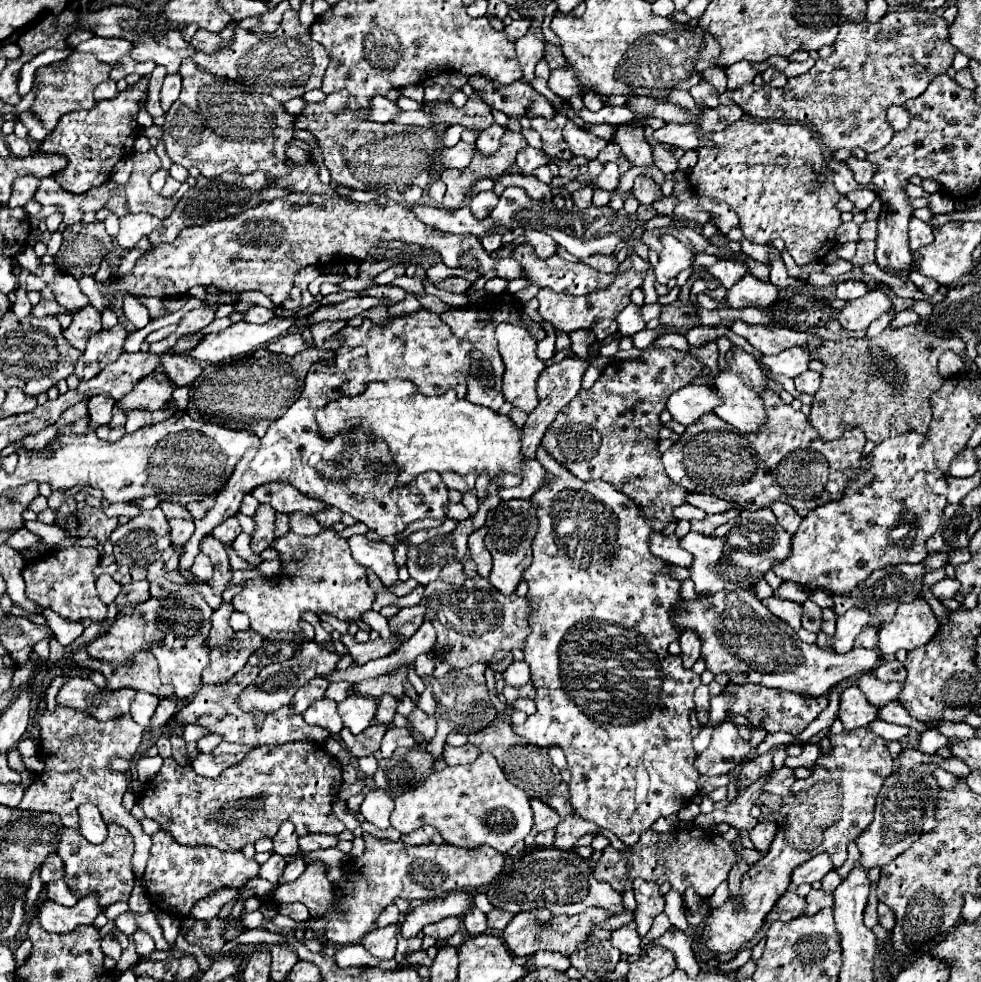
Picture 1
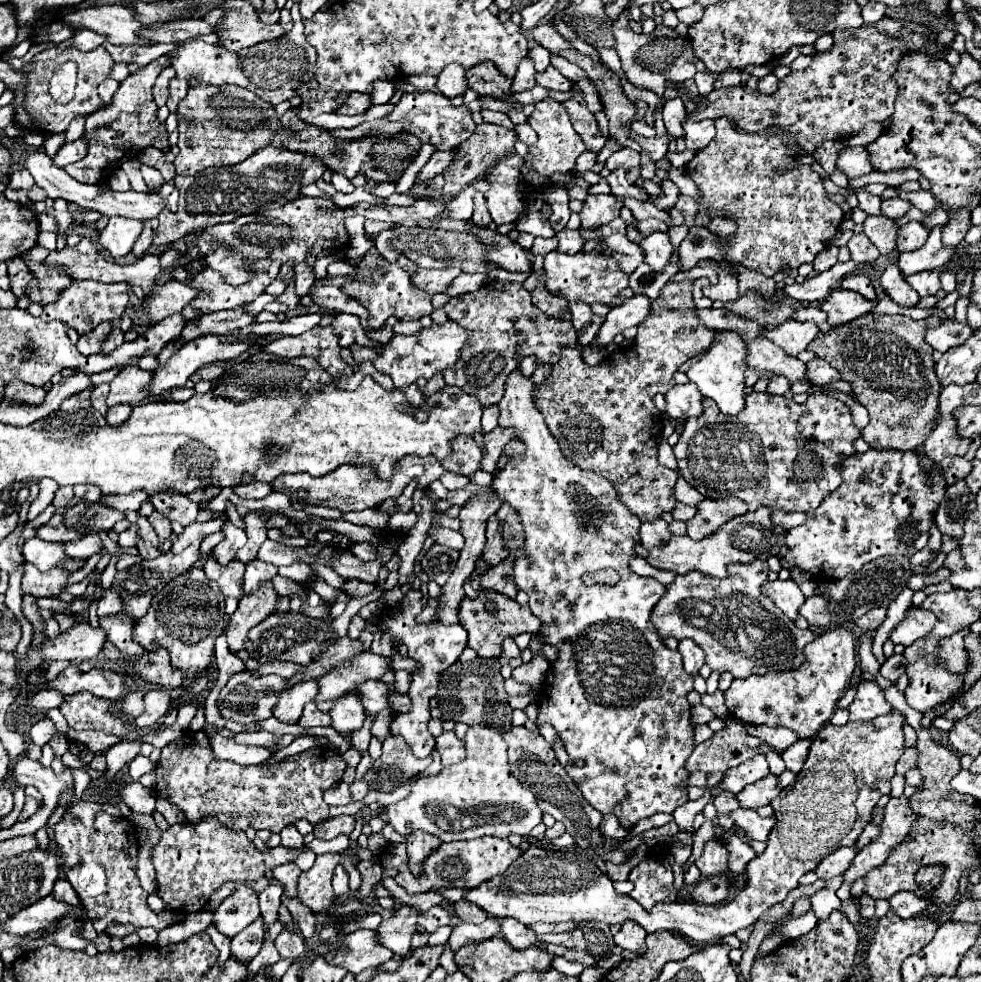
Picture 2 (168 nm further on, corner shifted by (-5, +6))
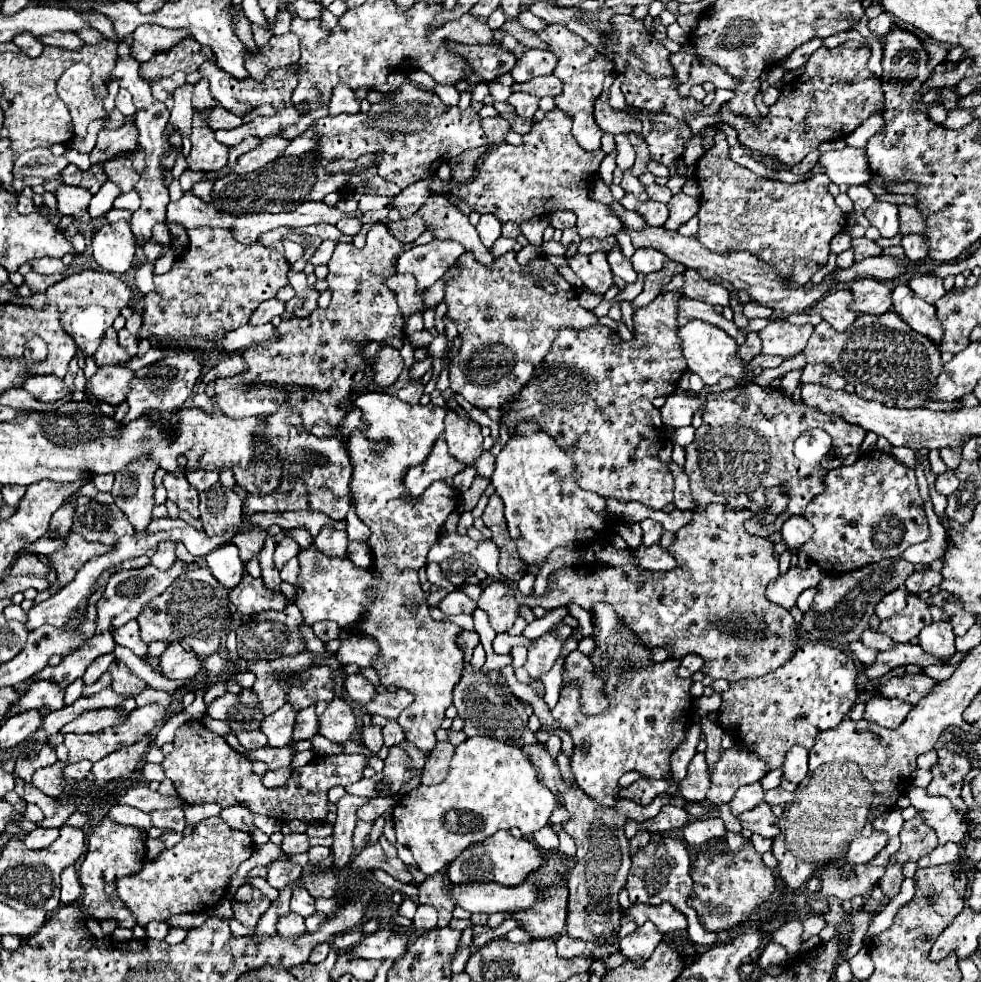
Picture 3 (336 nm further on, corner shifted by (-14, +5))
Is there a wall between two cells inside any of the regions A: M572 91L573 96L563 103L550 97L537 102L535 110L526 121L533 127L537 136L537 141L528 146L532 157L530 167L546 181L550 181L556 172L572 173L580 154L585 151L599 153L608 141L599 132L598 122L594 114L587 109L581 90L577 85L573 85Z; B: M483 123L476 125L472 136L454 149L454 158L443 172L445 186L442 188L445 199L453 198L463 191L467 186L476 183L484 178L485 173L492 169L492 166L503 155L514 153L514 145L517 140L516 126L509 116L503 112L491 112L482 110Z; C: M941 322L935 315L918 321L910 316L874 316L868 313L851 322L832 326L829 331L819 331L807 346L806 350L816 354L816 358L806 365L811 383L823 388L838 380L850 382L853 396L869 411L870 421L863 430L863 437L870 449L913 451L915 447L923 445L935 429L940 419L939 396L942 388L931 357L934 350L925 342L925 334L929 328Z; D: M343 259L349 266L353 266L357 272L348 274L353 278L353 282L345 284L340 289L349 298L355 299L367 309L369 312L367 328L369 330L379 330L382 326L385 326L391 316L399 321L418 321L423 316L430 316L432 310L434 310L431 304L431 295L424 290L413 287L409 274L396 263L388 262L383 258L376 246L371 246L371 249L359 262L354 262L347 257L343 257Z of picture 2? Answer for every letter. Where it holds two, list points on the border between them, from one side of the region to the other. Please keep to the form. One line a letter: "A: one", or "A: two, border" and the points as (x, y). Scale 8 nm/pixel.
A: two, border (562, 103), (561, 105), (566, 111), (572, 128), (580, 137), (586, 150)
B: two, border (484, 122), (496, 123), (513, 129)
C: two, border (816, 358), (821, 357), (825, 359), (837, 370), (840, 379)
D: one

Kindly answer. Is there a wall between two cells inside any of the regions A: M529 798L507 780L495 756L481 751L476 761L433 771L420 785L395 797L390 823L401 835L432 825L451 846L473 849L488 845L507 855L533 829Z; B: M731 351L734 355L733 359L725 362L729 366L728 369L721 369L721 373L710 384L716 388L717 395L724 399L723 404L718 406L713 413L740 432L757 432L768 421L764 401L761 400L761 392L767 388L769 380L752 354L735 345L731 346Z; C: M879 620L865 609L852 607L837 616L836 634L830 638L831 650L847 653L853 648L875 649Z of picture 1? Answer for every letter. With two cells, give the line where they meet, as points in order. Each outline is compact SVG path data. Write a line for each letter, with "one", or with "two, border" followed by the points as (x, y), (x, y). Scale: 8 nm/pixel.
A: one
B: one
C: two, border (876, 627), (867, 626), (854, 639), (853, 646)

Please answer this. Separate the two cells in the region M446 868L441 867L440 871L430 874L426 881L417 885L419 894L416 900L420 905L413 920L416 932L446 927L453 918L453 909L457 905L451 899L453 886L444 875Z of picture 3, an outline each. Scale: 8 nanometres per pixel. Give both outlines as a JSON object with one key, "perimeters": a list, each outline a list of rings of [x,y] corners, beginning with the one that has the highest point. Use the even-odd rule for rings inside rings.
{"perimeters":[[[[447,866],[441,867],[437,873],[430,874],[426,881],[418,886],[418,896],[416,900],[421,905],[431,905],[438,912],[437,928],[443,928],[449,925],[453,918],[453,909],[457,907],[454,900],[451,899],[452,883],[446,879],[444,871]]],[[[419,905],[414,915],[414,931],[430,931],[437,928],[438,912],[431,905]]]]}

